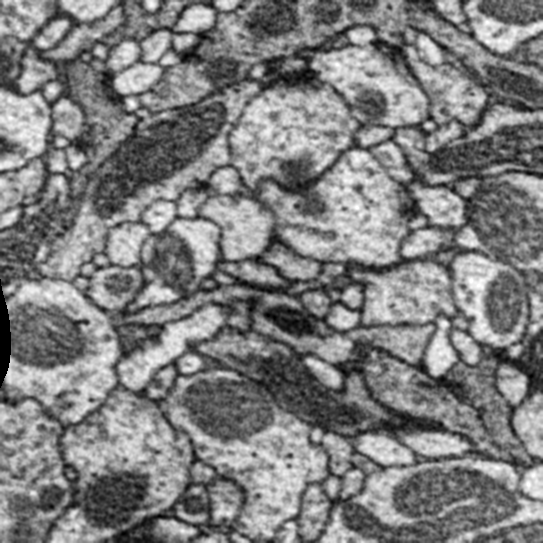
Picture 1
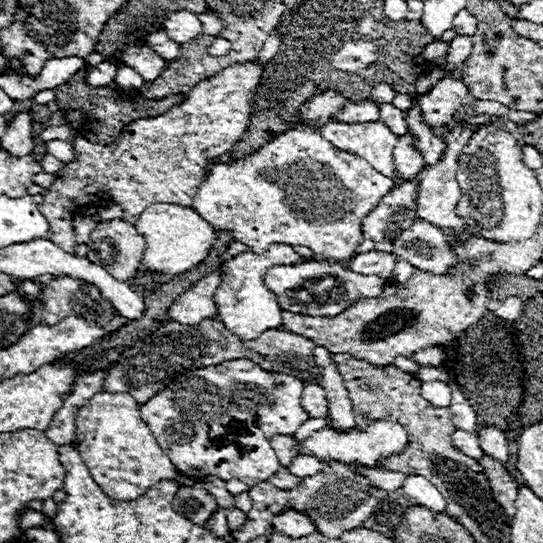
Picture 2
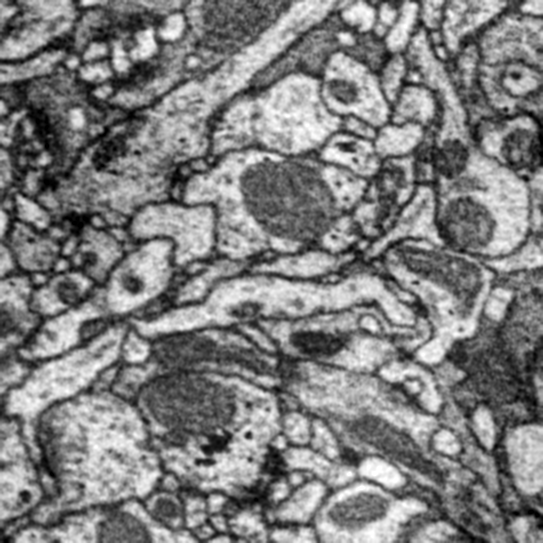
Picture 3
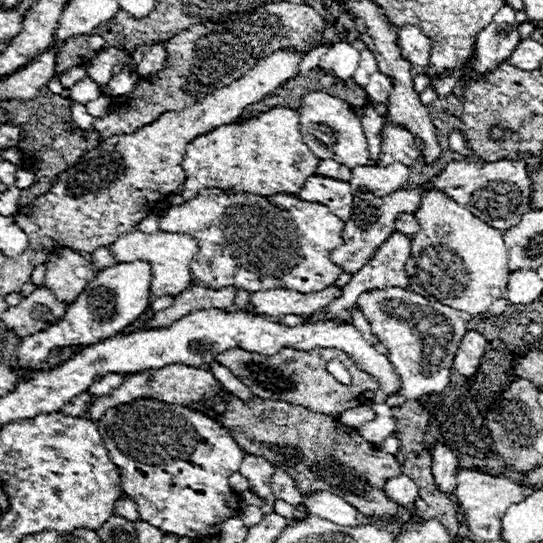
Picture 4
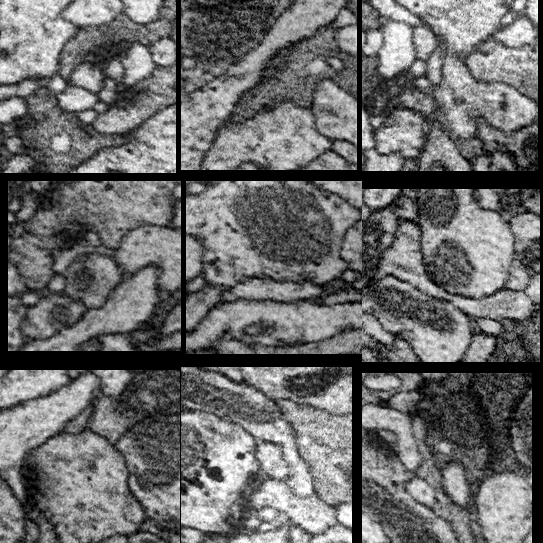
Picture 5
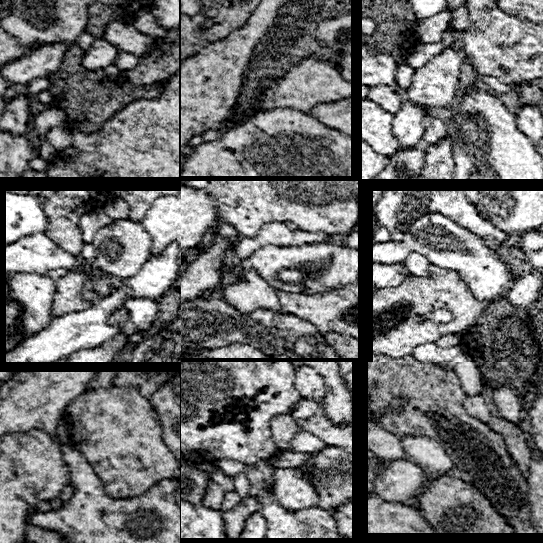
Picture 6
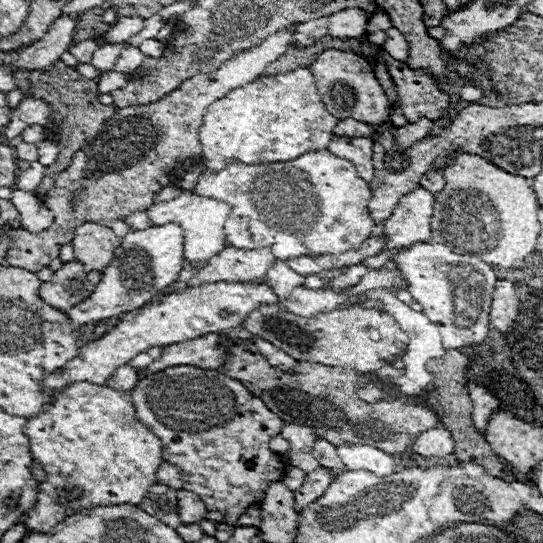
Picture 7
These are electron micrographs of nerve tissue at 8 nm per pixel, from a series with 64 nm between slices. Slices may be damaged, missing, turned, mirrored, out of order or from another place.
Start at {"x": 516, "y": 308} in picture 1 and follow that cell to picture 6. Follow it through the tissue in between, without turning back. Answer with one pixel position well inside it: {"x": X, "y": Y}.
{"x": 446, "y": 245}

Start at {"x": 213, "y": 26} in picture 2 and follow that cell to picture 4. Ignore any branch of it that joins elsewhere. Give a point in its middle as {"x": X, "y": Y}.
{"x": 153, "y": 63}

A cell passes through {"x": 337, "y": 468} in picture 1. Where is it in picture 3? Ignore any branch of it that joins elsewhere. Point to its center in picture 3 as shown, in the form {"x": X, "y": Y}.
{"x": 297, "y": 425}

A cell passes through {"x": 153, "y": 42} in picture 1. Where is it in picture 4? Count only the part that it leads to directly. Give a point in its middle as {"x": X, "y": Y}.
{"x": 86, "y": 91}

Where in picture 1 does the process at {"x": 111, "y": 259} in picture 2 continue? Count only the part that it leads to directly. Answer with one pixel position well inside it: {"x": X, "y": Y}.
{"x": 123, "y": 246}

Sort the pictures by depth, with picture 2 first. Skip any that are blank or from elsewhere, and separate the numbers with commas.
2, 6, 5, 3, 4, 7, 1

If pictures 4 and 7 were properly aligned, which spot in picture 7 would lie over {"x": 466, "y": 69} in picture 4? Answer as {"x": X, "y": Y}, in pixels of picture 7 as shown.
{"x": 481, "y": 19}

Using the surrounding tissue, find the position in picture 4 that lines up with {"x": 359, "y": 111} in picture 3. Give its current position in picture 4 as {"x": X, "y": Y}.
{"x": 339, "y": 153}

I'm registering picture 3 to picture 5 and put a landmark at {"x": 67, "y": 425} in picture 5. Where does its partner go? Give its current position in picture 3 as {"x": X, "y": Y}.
{"x": 83, "y": 388}

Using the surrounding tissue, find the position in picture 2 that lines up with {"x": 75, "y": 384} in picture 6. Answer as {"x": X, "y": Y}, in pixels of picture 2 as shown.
{"x": 72, "y": 385}

